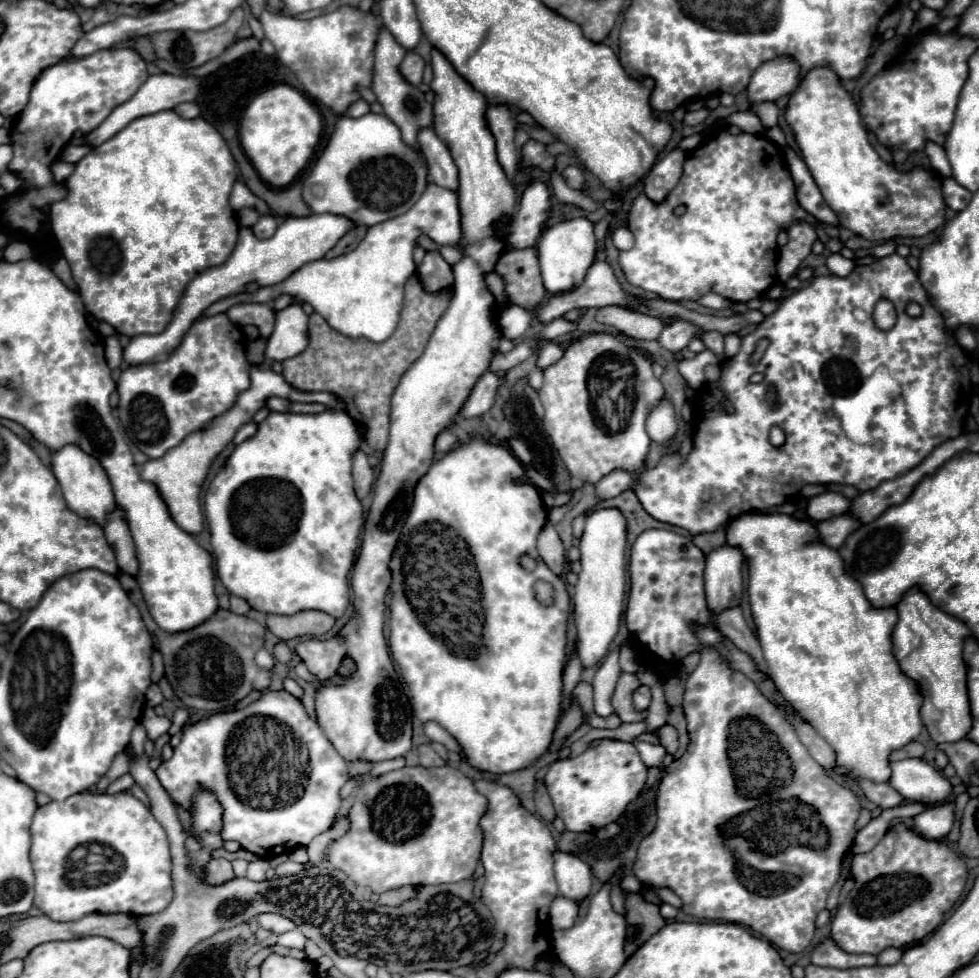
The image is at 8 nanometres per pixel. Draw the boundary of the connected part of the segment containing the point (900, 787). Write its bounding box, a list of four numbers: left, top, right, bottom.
[889,759,953,803]

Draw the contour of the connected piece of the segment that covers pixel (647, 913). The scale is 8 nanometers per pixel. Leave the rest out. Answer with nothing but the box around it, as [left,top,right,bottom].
[623,893,665,947]

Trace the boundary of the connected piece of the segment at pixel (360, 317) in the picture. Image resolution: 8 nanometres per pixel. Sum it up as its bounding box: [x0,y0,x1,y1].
[199,183,461,343]

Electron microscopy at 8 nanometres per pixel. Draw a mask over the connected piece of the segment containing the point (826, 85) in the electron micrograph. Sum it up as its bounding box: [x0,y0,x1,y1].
[785,67,945,241]

